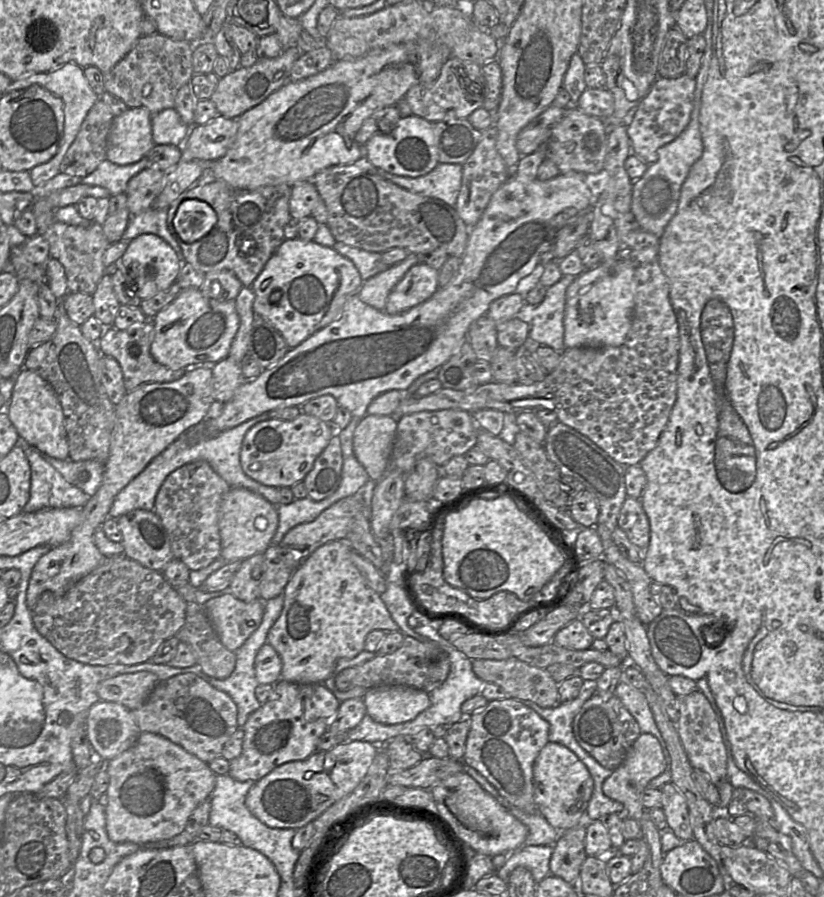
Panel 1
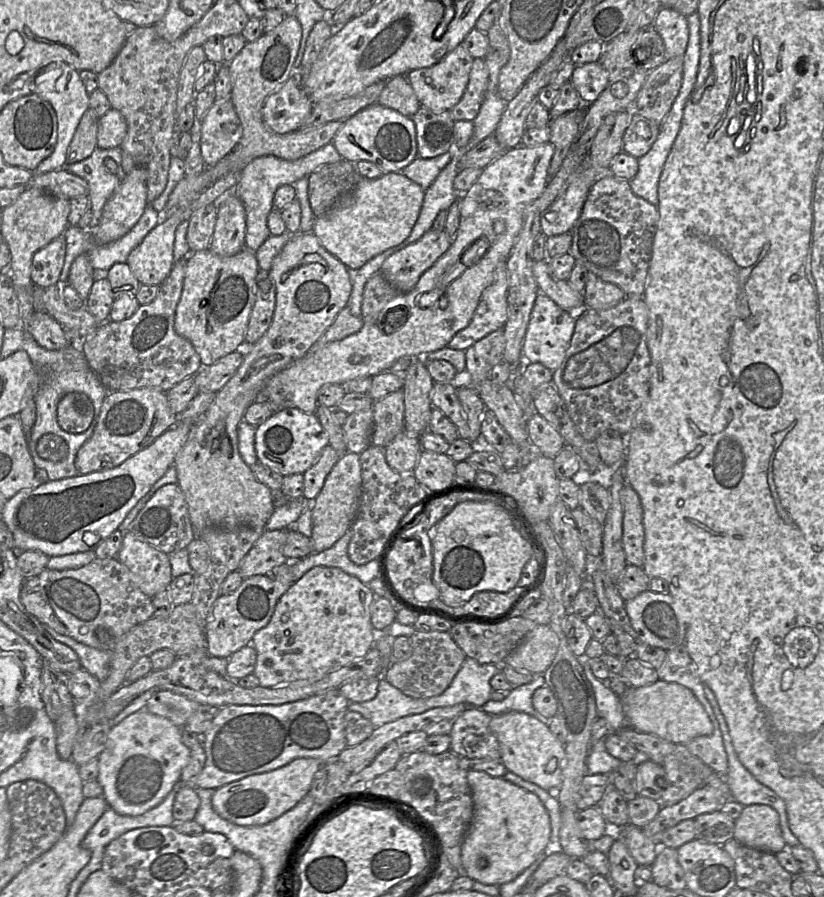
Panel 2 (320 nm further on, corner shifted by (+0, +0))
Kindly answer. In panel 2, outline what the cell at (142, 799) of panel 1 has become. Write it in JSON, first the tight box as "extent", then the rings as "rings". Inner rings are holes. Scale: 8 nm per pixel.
{"extent":[97,708,190,816],"rings":[[[145,708],[113,725],[104,750],[98,756],[97,781],[103,788],[108,808],[126,816],[139,816],[159,805],[180,781],[182,770],[190,761],[190,749],[181,740],[181,728],[170,720],[152,714]]]}

